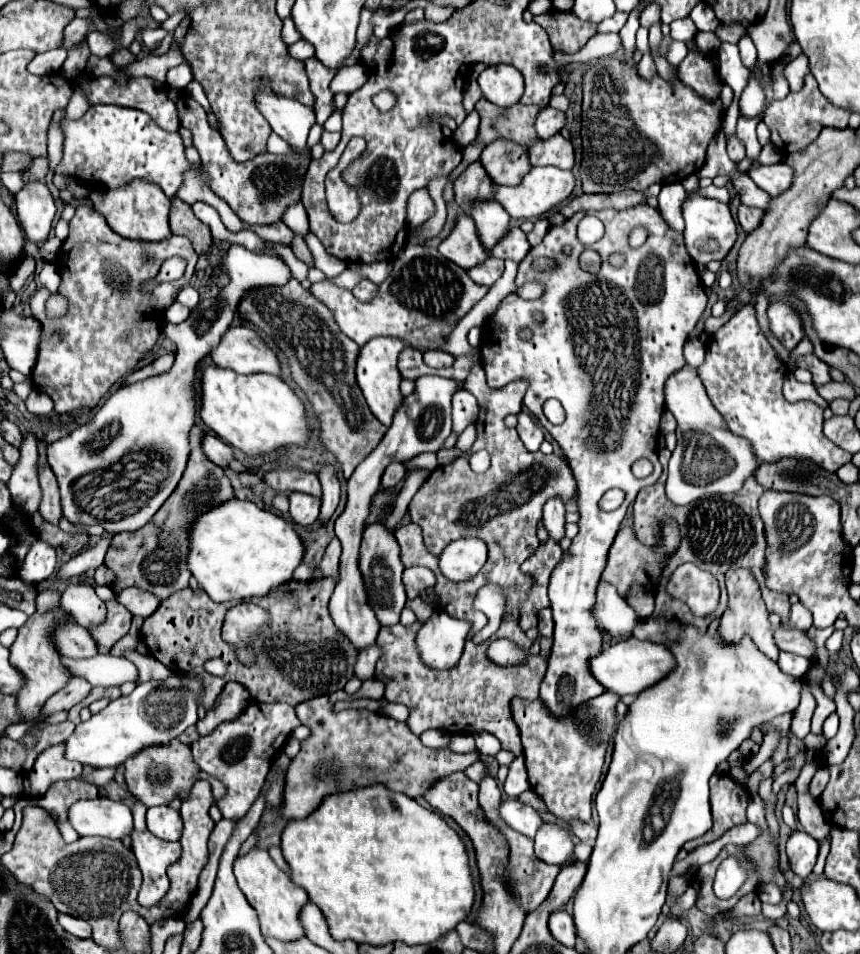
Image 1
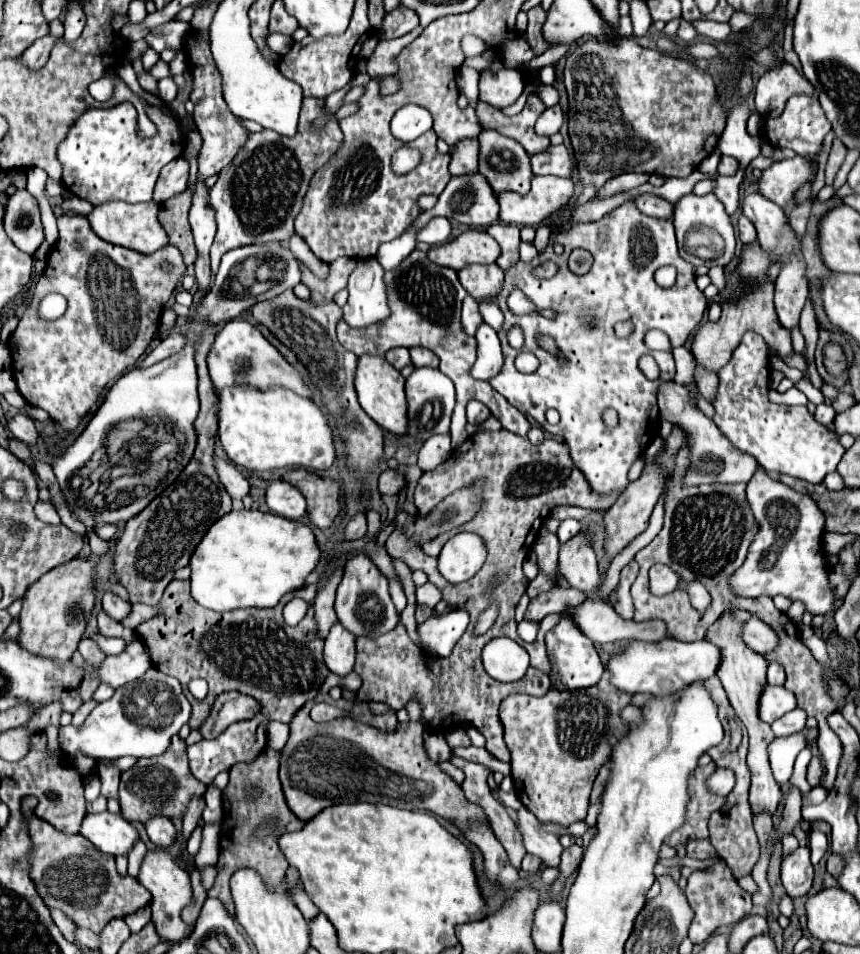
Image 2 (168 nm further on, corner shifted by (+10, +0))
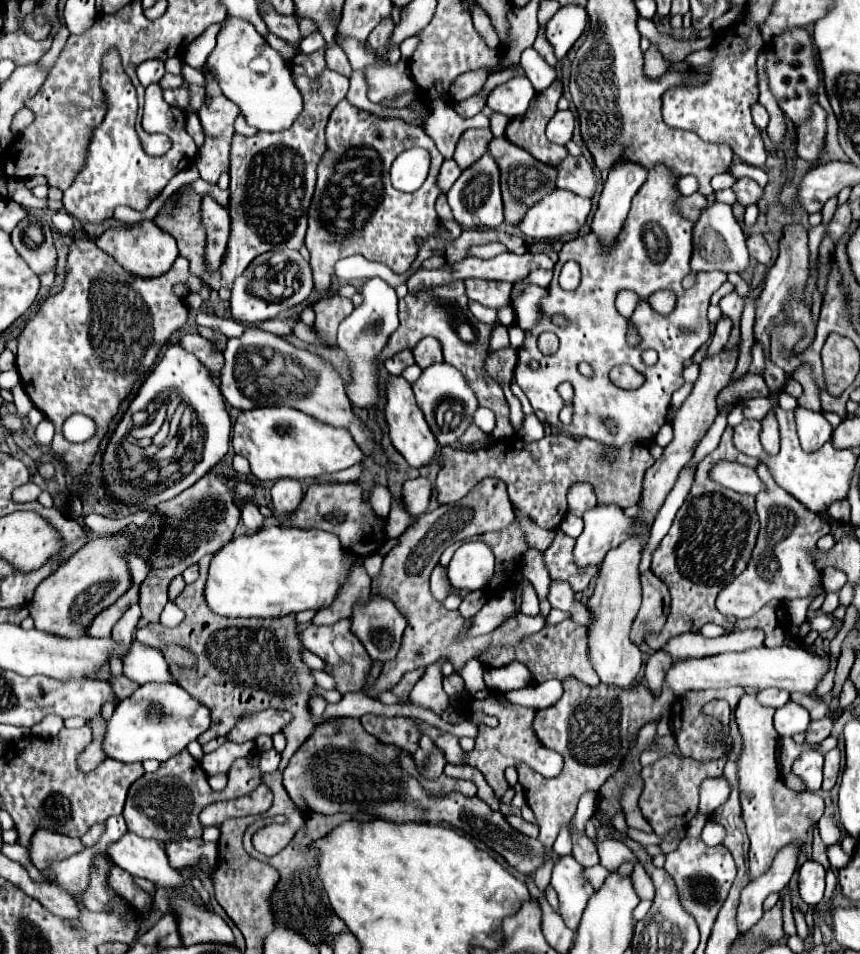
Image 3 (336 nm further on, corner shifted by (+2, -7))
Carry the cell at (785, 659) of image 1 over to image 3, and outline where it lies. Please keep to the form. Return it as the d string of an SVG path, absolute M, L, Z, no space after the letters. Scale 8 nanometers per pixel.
M765 689L765 691L759 691L757 697L759 697L759 703L761 703L761 705L773 707L773 709L779 709L781 705L785 705L785 703L789 701L787 691L779 691L779 689Z

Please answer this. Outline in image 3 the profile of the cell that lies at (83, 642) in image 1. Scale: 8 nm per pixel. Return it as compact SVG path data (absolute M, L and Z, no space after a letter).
M117 677L117 679L109 679L109 683L111 683L111 687L113 687L113 691L117 693L117 697L119 699L125 699L125 697L129 697L135 689L137 689L137 685L135 685L135 681L131 681L131 679L127 679L127 677Z

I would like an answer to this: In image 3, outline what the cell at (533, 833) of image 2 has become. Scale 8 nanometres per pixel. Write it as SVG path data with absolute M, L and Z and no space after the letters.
M571 855L559 857L553 867L551 885L559 895L559 915L563 917L565 925L575 933L581 921L581 913L595 893L593 885L583 877L585 867L579 865Z

